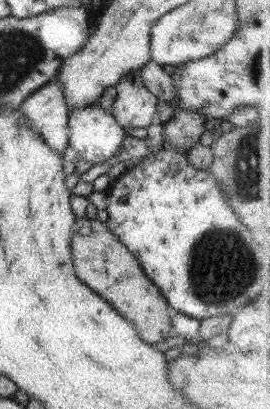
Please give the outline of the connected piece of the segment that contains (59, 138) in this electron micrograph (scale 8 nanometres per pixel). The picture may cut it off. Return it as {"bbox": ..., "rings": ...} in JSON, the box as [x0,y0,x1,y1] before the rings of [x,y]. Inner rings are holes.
{"bbox":[19,79,69,155],"rings":[[[55,79],[33,92],[19,108],[35,133],[61,155],[69,145],[69,110],[64,95],[61,82]]]}

